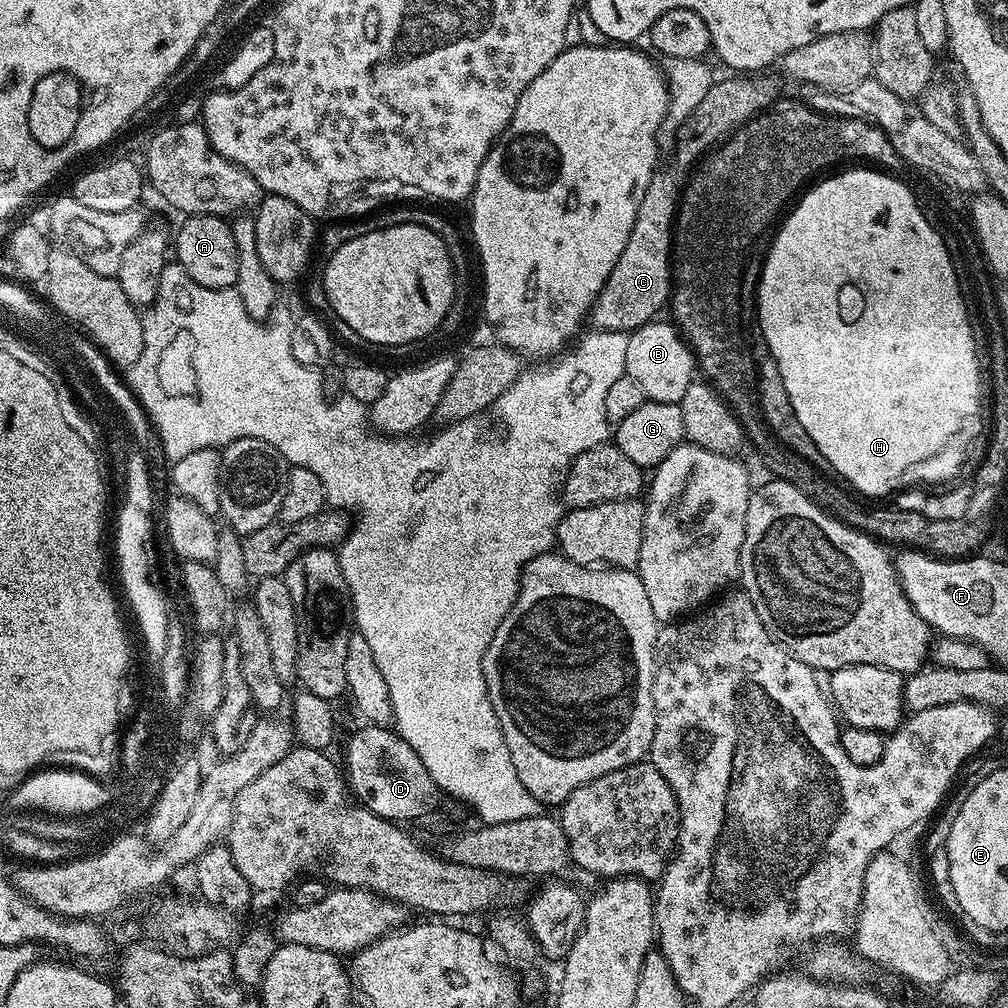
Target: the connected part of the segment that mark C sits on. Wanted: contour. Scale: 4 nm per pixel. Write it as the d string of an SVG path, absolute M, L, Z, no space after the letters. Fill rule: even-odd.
M728 74L725 80L717 79L710 86L710 90L706 90L706 98L702 98L702 102L698 102L698 106L694 108L692 113L690 113L685 120L679 125L680 128L676 132L676 153L672 156L672 161L668 165L657 167L656 173L650 178L650 186L646 186L646 194L642 198L642 202L638 206L638 214L636 215L636 221L634 226L630 230L630 238L626 238L626 246L622 250L622 254L618 258L618 262L614 266L614 270L610 270L610 278L606 278L606 282L602 286L600 295L596 297L595 304L592 305L590 309L590 324L593 329L602 332L626 332L632 333L636 328L640 328L643 324L649 324L655 321L660 311L665 311L666 305L670 300L670 293L672 290L672 270L674 267L674 221L676 219L676 210L680 202L680 197L682 195L682 185L687 181L690 173L693 171L694 165L711 149L713 146L719 145L721 142L728 139L737 128L740 128L744 123L754 116L759 116L761 112L765 111L777 99L776 88L768 80L756 80L760 78L749 78L744 74Z

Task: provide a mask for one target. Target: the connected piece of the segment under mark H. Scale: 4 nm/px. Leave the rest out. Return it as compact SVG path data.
M868 166L856 167L860 168L816 182L821 184L813 183L799 197L795 207L783 217L772 246L764 257L764 269L760 271L756 294L758 332L764 335L763 347L774 358L778 374L782 374L786 394L790 394L790 406L794 406L794 414L798 414L798 422L802 422L802 430L810 434L814 446L820 451L823 463L828 463L841 481L849 480L853 484L851 487L861 497L891 497L898 486L898 480L911 473L916 460L920 460L920 456L929 456L936 452L936 448L944 444L947 432L952 432L952 428L956 428L956 424L960 424L960 420L964 420L964 416L968 416L972 408L981 406L982 367L976 360L972 360L972 340L968 340L968 324L964 324L964 308L960 308L960 303L964 301L960 293L960 281L955 277L954 266L943 237L923 217L918 202L912 196L911 187L905 181L904 185L902 181L892 177L895 175L884 170L873 170Z

